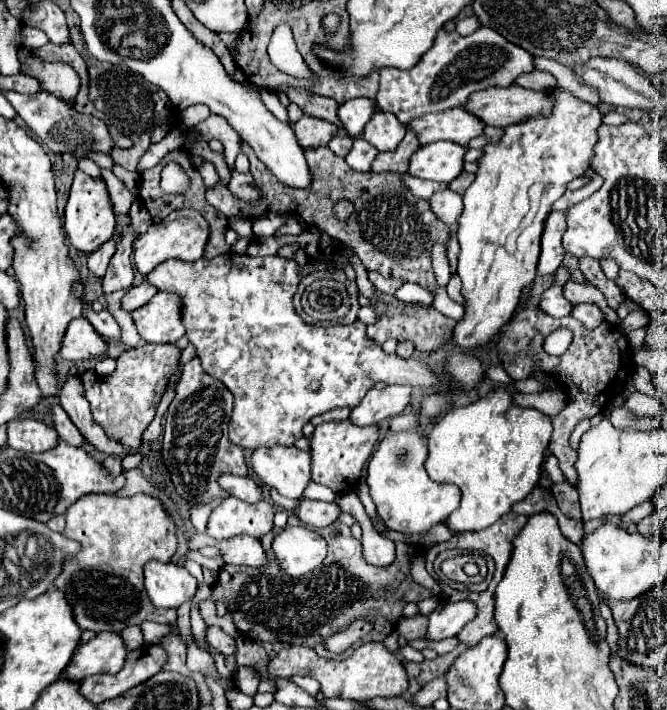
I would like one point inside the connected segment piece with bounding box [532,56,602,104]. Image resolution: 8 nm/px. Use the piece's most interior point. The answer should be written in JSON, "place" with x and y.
{"place":[566,78]}

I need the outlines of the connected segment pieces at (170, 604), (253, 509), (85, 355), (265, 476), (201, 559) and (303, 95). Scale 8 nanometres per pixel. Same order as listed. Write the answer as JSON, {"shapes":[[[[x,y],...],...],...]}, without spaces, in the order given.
{"shapes":[[[[150,560],[144,566],[144,584],[156,608],[178,608],[196,594],[196,578],[172,562]]],[[[226,498],[216,504],[208,520],[208,536],[222,542],[240,534],[262,538],[274,528],[274,506],[270,502],[248,504]]],[[[76,318],[68,324],[64,340],[60,344],[60,356],[64,360],[90,360],[104,356],[108,344],[86,318]]],[[[296,446],[258,448],[250,466],[262,484],[276,488],[286,498],[302,498],[312,478],[310,452]]],[[[188,552],[188,558],[194,560],[194,562],[198,562],[202,568],[210,568],[210,570],[224,568],[224,560],[222,558],[206,558],[206,556],[198,554],[198,552]]],[[[292,88],[292,90],[286,92],[286,96],[290,98],[290,102],[298,104],[304,114],[326,120],[326,122],[332,122],[340,128],[340,122],[338,122],[338,116],[336,116],[338,104],[332,98],[324,98],[324,96],[318,96],[318,94],[308,94],[306,88]]]]}

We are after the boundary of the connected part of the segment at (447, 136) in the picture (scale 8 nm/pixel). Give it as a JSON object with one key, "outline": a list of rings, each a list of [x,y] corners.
{"outline":[[[452,108],[440,114],[416,118],[410,124],[406,124],[406,128],[412,128],[416,132],[418,142],[422,146],[438,140],[450,140],[460,146],[468,146],[468,142],[482,132],[484,124],[466,110]]]}

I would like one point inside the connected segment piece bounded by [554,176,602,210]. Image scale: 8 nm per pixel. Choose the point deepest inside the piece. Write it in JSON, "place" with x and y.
{"place":[571,197]}

